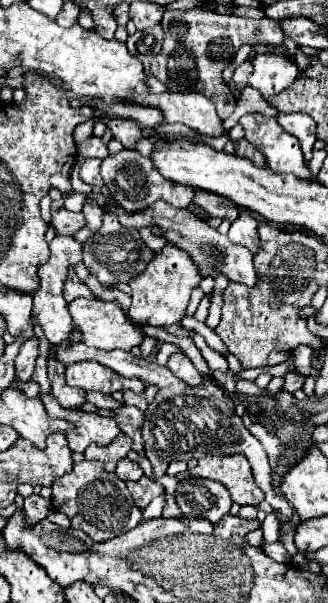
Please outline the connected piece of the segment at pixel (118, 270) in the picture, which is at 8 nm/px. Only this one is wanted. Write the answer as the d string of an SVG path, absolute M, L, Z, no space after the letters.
M112 214L104 216L104 224L98 230L98 234L94 234L84 244L84 264L86 264L86 268L102 284L110 284L110 286L116 286L120 282L130 282L136 274L140 274L140 270L144 270L144 266L152 258L154 258L154 252L142 240L138 230L128 230L128 228L120 226L118 218L114 218Z

